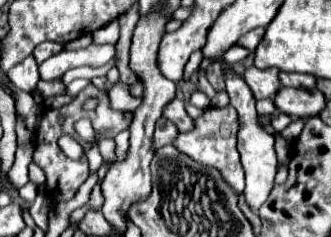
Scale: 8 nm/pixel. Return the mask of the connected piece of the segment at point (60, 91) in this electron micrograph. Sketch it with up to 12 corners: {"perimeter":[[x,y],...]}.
{"perimeter":[[40,79],[31,94],[40,93],[43,99],[64,95],[66,86],[61,79]]}

